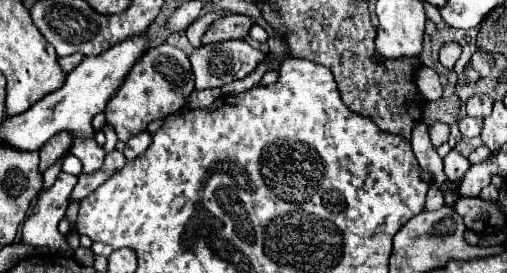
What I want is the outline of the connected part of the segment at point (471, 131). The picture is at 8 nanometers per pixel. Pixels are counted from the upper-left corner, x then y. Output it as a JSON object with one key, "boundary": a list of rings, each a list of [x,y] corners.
{"boundary":[[[466,116],[462,120],[458,120],[458,128],[462,132],[462,136],[466,138],[474,138],[480,134],[480,128],[482,128],[482,120],[480,118],[472,118],[472,116]]]}

